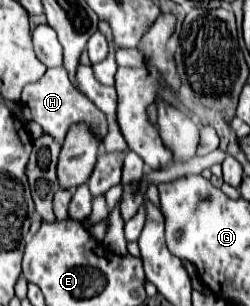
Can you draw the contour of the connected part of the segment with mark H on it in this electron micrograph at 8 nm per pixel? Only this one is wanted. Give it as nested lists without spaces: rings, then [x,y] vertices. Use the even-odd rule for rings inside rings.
[[[47,68],[47,72],[33,84],[27,84],[23,88],[21,100],[19,100],[21,112],[23,112],[23,120],[27,122],[37,122],[45,132],[49,132],[57,142],[65,140],[67,130],[73,124],[87,124],[91,134],[95,134],[97,138],[105,138],[107,136],[107,118],[105,114],[87,98],[83,96],[69,80],[65,68]]]

